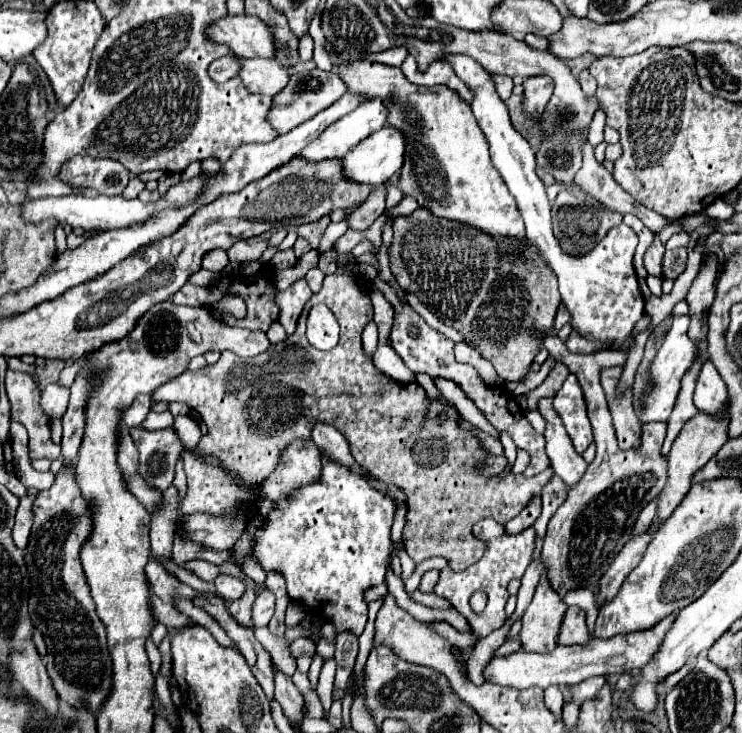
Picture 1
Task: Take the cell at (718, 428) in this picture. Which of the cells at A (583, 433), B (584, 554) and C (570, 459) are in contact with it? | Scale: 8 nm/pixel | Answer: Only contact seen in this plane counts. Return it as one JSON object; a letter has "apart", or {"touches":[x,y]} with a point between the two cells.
{"A":"apart","B":{"touches":[666,478]},"C":"apart"}

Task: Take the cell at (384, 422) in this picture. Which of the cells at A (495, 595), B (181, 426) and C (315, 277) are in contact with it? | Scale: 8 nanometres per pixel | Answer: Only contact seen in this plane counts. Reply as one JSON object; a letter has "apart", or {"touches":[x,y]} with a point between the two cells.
{"A":{"touches":[478,538]},"B":{"touches":[197,449]},"C":{"touches":[321,285]}}

